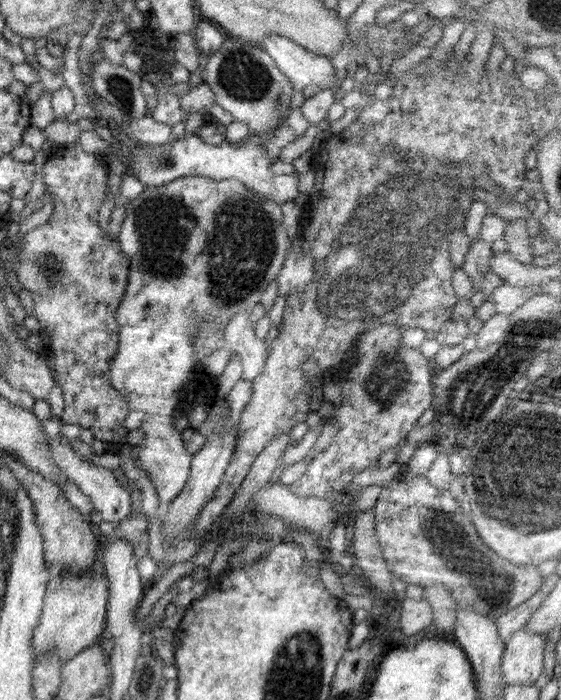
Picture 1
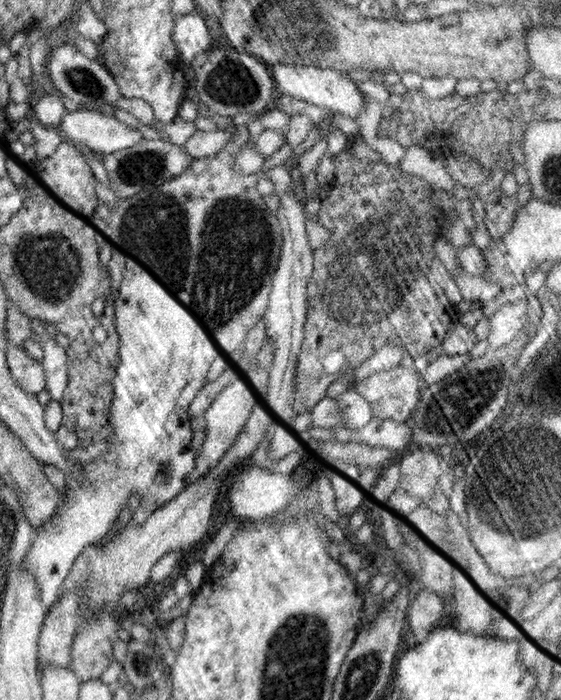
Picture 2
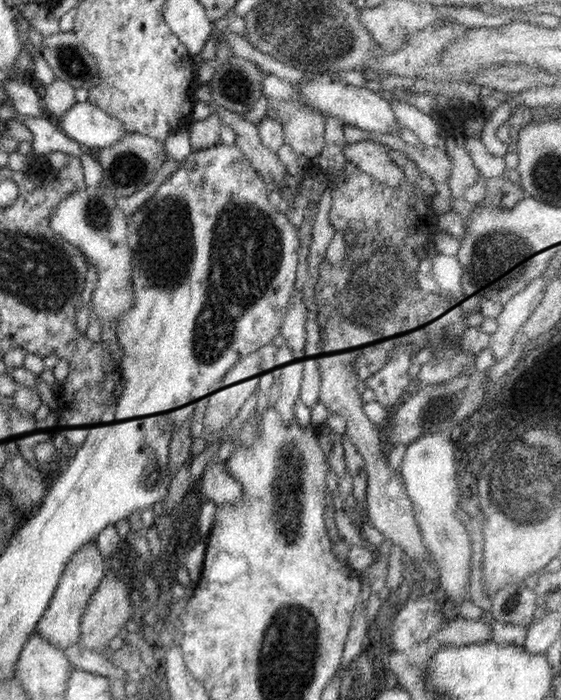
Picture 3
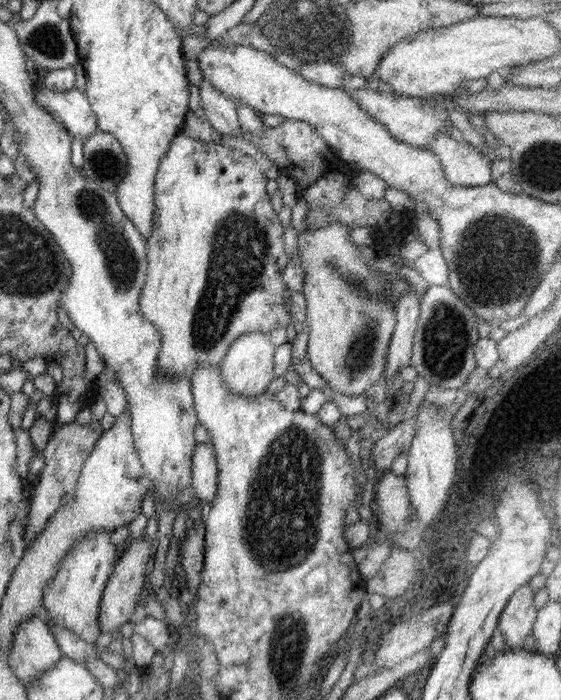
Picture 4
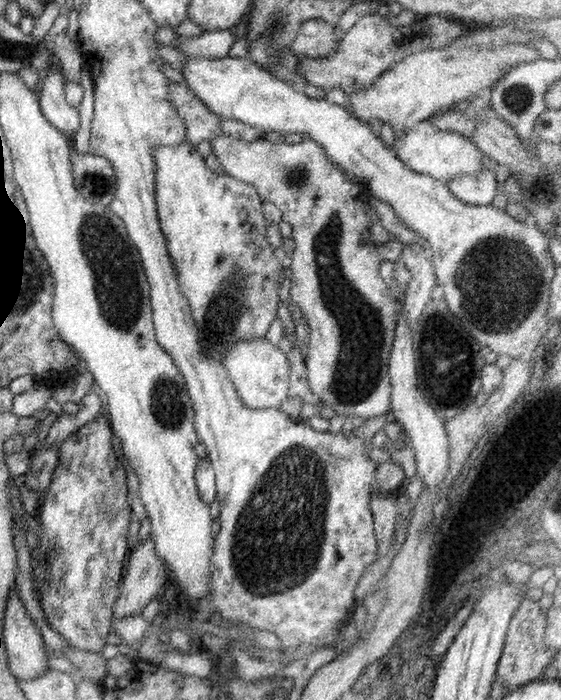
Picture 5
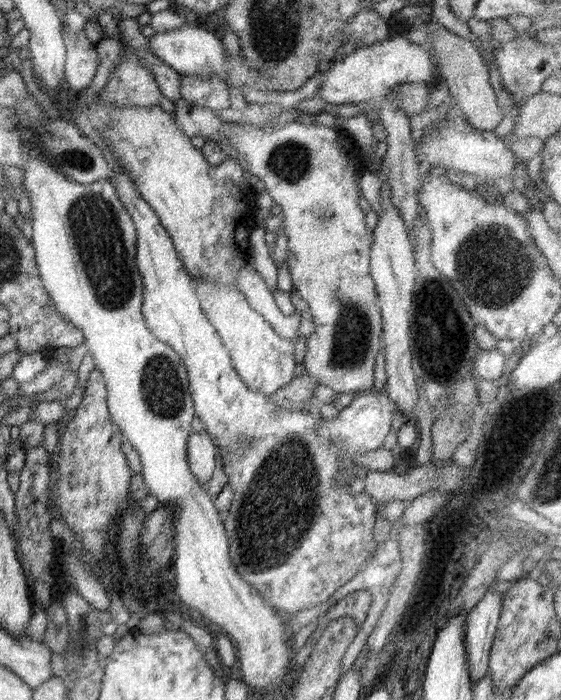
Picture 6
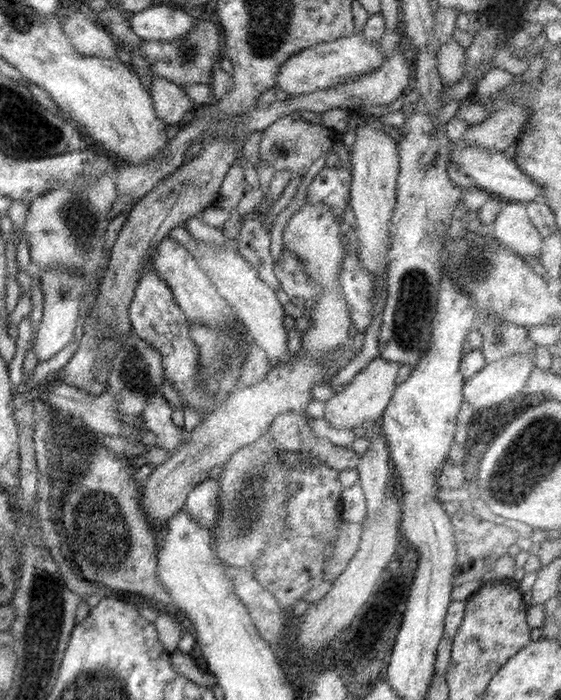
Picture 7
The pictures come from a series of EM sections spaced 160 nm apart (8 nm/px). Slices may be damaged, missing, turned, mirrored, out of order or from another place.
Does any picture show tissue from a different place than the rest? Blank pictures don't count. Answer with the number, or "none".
none

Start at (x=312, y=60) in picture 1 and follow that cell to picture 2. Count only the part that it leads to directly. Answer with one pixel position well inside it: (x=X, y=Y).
(x=325, y=88)

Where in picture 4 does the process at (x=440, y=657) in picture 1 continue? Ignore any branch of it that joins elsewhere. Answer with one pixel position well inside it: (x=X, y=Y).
(x=519, y=695)

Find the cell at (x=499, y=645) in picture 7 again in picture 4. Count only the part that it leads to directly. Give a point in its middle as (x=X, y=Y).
(x=516, y=624)

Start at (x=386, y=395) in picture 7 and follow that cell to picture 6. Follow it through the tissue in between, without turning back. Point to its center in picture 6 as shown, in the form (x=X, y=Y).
(x=297, y=536)

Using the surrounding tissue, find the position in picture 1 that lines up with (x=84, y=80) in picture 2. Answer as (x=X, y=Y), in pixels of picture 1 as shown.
(x=92, y=71)

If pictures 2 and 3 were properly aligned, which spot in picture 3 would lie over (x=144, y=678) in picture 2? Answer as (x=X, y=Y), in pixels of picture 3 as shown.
(x=140, y=675)

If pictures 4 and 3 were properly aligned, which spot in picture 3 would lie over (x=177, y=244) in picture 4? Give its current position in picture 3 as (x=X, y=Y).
(x=180, y=251)

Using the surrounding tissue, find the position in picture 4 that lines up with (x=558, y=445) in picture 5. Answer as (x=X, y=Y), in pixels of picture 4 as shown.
(x=556, y=423)

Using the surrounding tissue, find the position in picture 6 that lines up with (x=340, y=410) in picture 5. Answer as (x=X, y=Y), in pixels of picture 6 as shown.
(x=337, y=389)

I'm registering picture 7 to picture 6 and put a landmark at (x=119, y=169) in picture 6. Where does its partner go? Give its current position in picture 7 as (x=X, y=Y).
(x=106, y=148)

